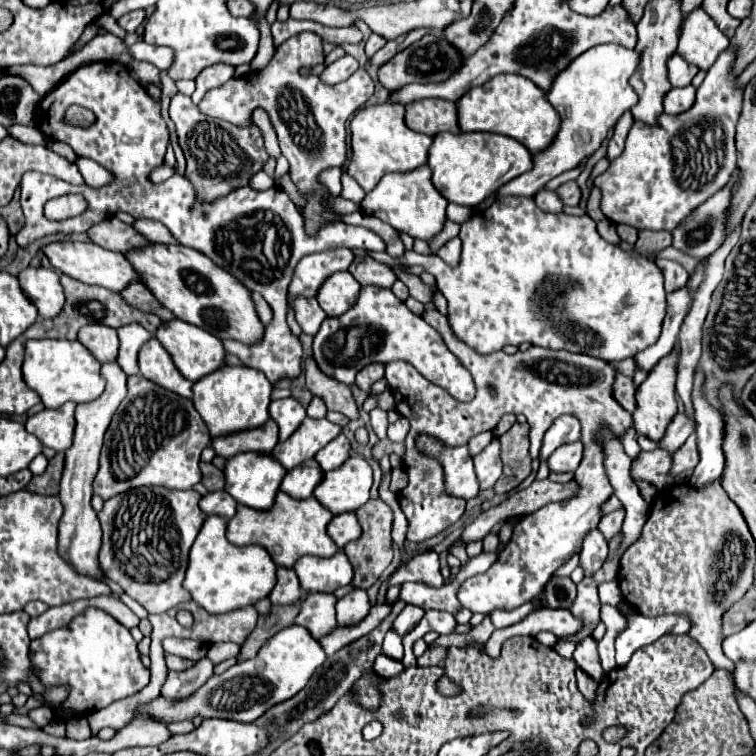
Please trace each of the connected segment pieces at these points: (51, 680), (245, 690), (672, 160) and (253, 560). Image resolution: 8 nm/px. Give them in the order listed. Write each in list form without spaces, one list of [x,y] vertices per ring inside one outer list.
[[[88,606],[84,612],[74,616],[68,626],[50,630],[32,640],[30,662],[44,688],[68,688],[66,700],[54,708],[54,714],[70,714],[76,718],[102,710],[116,700],[134,696],[148,684],[150,670],[142,664],[136,646],[138,642],[126,626],[108,612]]]
[[[292,624],[286,630],[274,634],[270,642],[262,646],[258,656],[234,664],[220,676],[212,676],[192,698],[184,702],[174,702],[158,696],[154,702],[144,706],[140,714],[158,720],[184,720],[184,718],[192,720],[196,714],[200,714],[202,718],[228,718],[238,722],[254,722],[270,706],[298,694],[306,686],[314,670],[320,664],[324,664],[324,660],[326,652],[322,650],[320,642],[310,634],[310,630],[300,624]]]
[[[728,48],[718,56],[714,66],[708,70],[704,82],[696,92],[694,106],[684,114],[662,114],[662,118],[658,118],[658,126],[642,126],[642,122],[634,122],[634,126],[628,132],[624,152],[614,162],[610,162],[606,172],[596,176],[592,182],[602,192],[600,210],[610,222],[628,224],[636,230],[672,232],[696,206],[700,206],[726,186],[730,174],[736,170],[734,134],[742,110],[742,90],[738,90],[736,78],[730,76],[732,62],[734,52],[732,48]]]
[[[208,516],[188,560],[184,588],[192,600],[210,614],[224,614],[230,610],[252,606],[266,598],[276,584],[276,564],[262,546],[234,546],[226,538],[226,518]]]

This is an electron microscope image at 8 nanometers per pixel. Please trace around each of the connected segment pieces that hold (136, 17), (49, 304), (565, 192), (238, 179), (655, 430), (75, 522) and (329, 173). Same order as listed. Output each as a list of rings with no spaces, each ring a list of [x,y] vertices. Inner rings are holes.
[[[134,10],[134,12],[128,12],[124,14],[118,24],[126,30],[126,32],[136,32],[136,28],[146,20],[146,10]]]
[[[32,268],[20,272],[18,276],[24,296],[38,308],[42,318],[56,318],[64,308],[64,290],[58,274],[52,268]]]
[[[574,180],[564,182],[564,184],[556,190],[556,194],[560,196],[560,200],[562,200],[566,206],[578,206],[578,202],[580,202],[580,188],[578,188],[578,184],[576,184]]]
[[[178,94],[172,98],[170,118],[176,124],[180,148],[186,156],[186,178],[192,182],[198,202],[214,202],[248,186],[250,178],[260,172],[268,160],[264,138],[256,126],[240,128],[218,118],[206,118],[190,96]]]
[[[674,348],[668,356],[664,356],[654,370],[650,370],[648,378],[640,384],[640,388],[636,390],[636,410],[632,414],[634,420],[634,428],[638,434],[648,436],[650,440],[658,442],[664,436],[664,430],[668,426],[668,422],[674,418],[676,410],[678,410],[678,402],[676,402],[676,376],[678,376],[678,348]]]
[[[116,362],[102,364],[100,370],[102,378],[106,380],[106,390],[100,398],[92,402],[84,402],[76,406],[76,432],[74,432],[74,442],[66,450],[66,462],[64,462],[64,474],[60,482],[60,500],[64,506],[64,514],[58,524],[58,554],[80,574],[86,578],[92,578],[100,582],[104,576],[98,560],[98,552],[102,546],[102,530],[98,522],[98,514],[90,506],[92,498],[92,480],[98,472],[98,456],[102,448],[102,438],[104,432],[110,424],[110,418],[118,404],[126,398],[126,374]]]
[[[331,168],[330,170],[325,170],[320,174],[320,182],[330,190],[330,193],[337,197],[340,196],[342,191],[341,185],[341,168]]]

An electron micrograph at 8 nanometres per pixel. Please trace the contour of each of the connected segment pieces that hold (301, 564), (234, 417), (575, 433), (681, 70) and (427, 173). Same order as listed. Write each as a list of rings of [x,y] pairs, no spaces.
[[[342,550],[330,558],[304,556],[296,562],[294,572],[298,574],[300,586],[306,592],[334,592],[354,580],[352,564]]]
[[[222,366],[220,370],[212,372],[210,376],[204,376],[198,382],[194,382],[192,392],[194,392],[194,398],[192,398],[194,408],[202,416],[212,440],[220,438],[220,436],[260,428],[268,420],[272,384],[262,372],[258,372],[254,368]]]
[[[562,416],[558,418],[550,430],[546,432],[544,436],[544,444],[542,444],[542,450],[540,450],[540,462],[548,460],[550,454],[562,446],[562,444],[570,444],[570,442],[576,442],[580,438],[580,424],[574,416]]]
[[[672,54],[668,58],[668,80],[674,88],[682,88],[688,86],[692,82],[692,78],[696,76],[698,68],[690,66],[686,60],[682,60],[678,54]]]
[[[420,166],[410,174],[386,174],[378,186],[366,194],[360,208],[368,216],[376,216],[400,232],[410,234],[412,238],[430,240],[436,236],[446,222],[448,200],[434,188],[430,166]]]

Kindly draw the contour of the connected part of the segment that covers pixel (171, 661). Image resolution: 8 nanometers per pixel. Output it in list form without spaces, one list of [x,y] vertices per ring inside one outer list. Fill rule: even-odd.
[[[166,654],[166,664],[168,664],[168,668],[170,668],[170,670],[174,670],[174,672],[182,672],[182,670],[188,670],[188,668],[192,668],[196,662],[194,662],[194,660],[180,658],[180,656]]]

